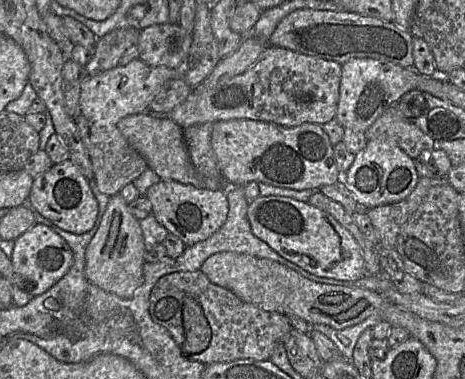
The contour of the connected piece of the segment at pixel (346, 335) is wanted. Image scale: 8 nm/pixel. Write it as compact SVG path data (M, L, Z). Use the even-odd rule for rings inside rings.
M373 315L354 326L342 330L336 330L324 324L311 325L310 330L316 330L328 337L338 349L341 357L351 361L354 347L360 335L366 329L372 329L381 321L382 319L379 316Z

